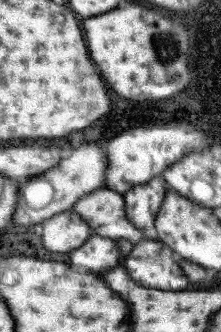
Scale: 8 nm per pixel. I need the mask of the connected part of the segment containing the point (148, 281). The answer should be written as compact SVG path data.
M144 238L130 249L123 259L128 276L146 288L186 290L188 280L178 262L172 260L170 249L158 240Z

